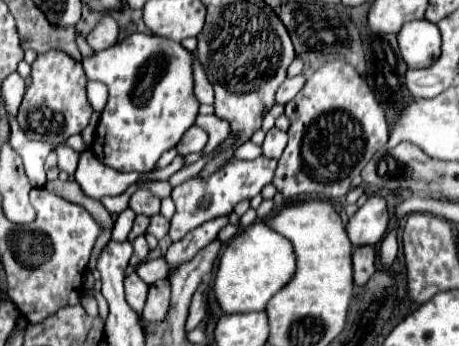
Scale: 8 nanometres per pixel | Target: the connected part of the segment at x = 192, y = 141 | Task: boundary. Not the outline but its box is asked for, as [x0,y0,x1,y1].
[177,126,207,154]

